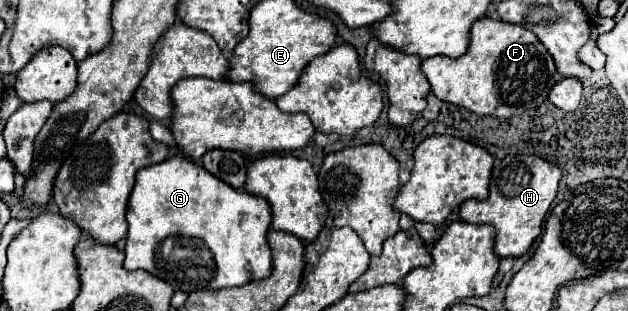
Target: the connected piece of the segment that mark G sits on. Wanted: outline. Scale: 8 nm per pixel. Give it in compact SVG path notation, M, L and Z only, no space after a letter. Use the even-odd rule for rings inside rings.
M171 156L137 172L127 222L125 268L147 270L169 282L175 290L187 294L195 290L221 290L271 274L273 254L267 244L271 226L269 202L231 188L187 158Z

